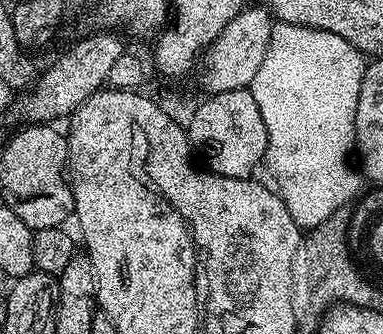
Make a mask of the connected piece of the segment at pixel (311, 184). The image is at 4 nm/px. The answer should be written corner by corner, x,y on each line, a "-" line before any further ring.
274,23
271,42
267,46
267,58
263,58
263,66
259,66
259,74
255,74
251,91
255,102
259,106
259,114
263,114
263,126
267,126
267,150
265,151
264,163
266,165
269,164
269,172
273,175
274,180
272,183
275,185
281,200
287,206
287,214
291,214
296,219
298,225
306,226
305,224
309,224
308,226
312,229
318,228
323,222
327,222
327,218
331,218
331,214
335,214
335,210
339,205
352,205
362,191
362,173
355,167
354,161
353,164
349,161
349,155
352,157
355,152
355,141
357,138
355,134
355,114
359,106
359,90
361,89
366,67
366,57
358,48
351,46
351,42
339,38
339,34
331,34
318,28
308,28
302,24

